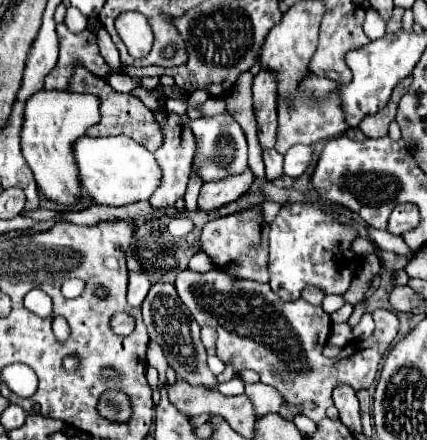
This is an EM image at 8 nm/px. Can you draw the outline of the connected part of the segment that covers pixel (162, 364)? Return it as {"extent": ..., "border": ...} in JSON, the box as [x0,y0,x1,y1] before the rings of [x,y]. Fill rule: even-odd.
{"extent":[147,342,168,386],"border":[[[151,342],[147,347],[147,365],[155,368],[159,372],[159,386],[166,385],[168,363],[163,354],[163,350],[161,350],[161,346],[155,344],[155,342]]]}

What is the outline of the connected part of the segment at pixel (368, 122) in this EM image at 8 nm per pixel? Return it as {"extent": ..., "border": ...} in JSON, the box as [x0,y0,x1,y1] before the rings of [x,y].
{"extent":[359,76,411,138],"border":[[[407,76],[403,82],[399,82],[399,86],[395,86],[395,90],[393,90],[393,94],[391,94],[391,98],[389,98],[389,102],[387,102],[387,106],[383,110],[379,110],[373,116],[367,116],[359,124],[359,128],[363,130],[365,136],[369,136],[369,138],[383,138],[383,136],[387,136],[389,122],[395,118],[397,104],[403,98],[403,94],[409,90],[409,86],[411,86],[411,76]]]}

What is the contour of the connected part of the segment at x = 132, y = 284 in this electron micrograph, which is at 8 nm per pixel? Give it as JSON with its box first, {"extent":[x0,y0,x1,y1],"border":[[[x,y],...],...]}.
{"extent":[127,274,151,308],"border":[[[129,274],[129,294],[127,300],[133,308],[139,308],[143,304],[143,298],[147,298],[147,292],[151,288],[151,282],[145,274]]]}

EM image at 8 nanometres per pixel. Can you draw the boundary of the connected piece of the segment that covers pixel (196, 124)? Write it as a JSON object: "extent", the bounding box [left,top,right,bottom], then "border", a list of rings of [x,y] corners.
{"extent":[191,110,247,182],"border":[[[229,110],[217,116],[203,116],[197,120],[191,120],[191,128],[195,134],[197,152],[193,158],[193,172],[201,178],[201,182],[213,182],[223,180],[233,174],[241,174],[241,170],[247,170],[247,140],[243,128],[235,122]]]}

